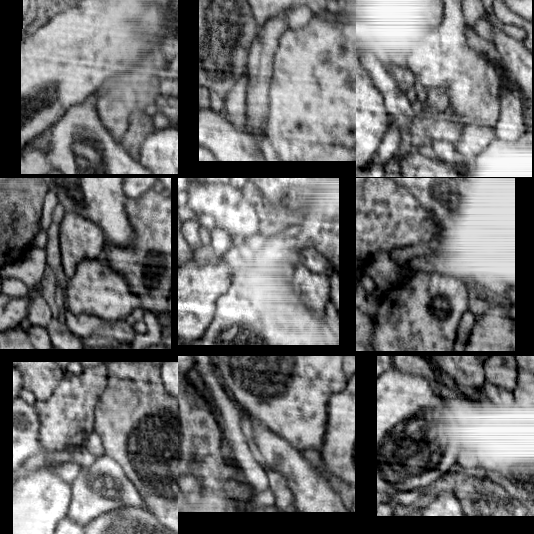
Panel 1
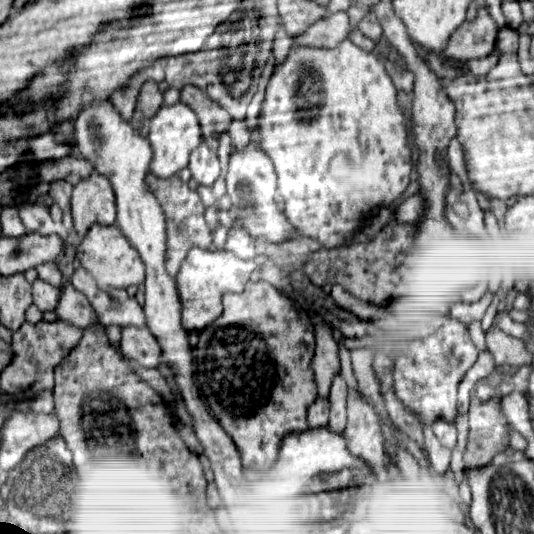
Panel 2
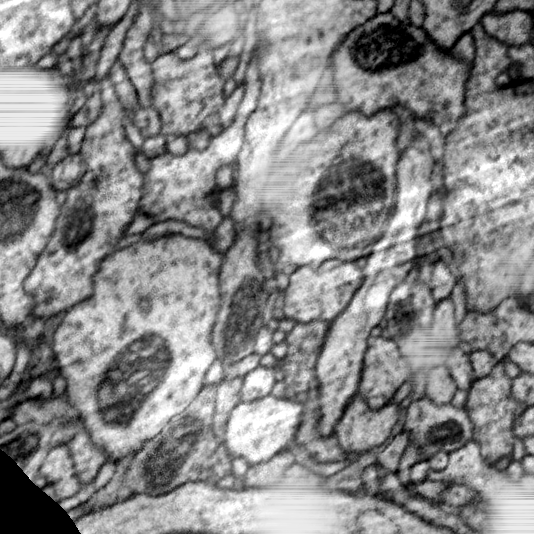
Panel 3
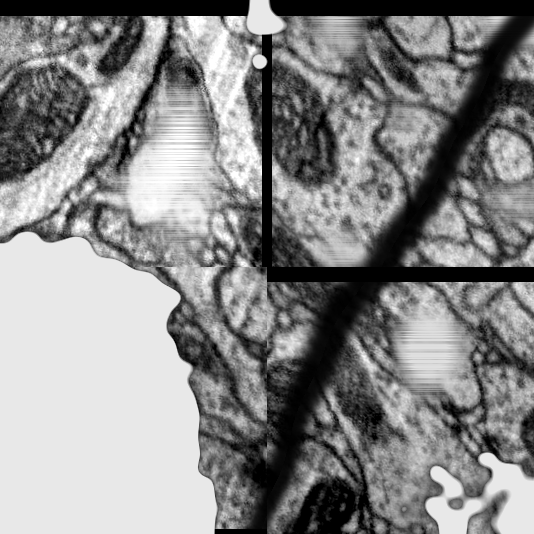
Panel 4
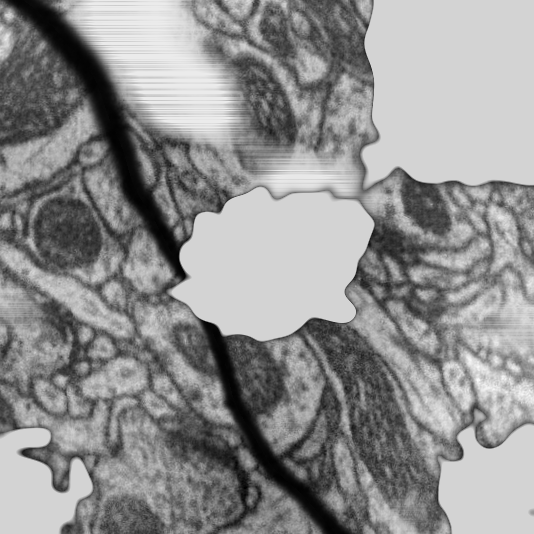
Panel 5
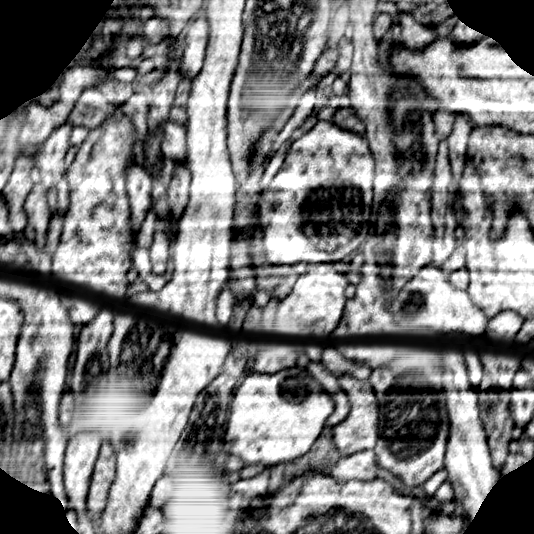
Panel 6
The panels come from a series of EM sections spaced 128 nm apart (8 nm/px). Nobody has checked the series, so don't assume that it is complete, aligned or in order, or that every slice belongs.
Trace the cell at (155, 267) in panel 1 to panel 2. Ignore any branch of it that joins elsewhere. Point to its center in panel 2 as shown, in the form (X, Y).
(187, 229)

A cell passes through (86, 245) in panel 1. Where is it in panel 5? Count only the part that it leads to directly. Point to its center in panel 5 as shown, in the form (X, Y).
(106, 181)

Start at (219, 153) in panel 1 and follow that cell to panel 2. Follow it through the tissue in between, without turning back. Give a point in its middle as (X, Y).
(251, 181)

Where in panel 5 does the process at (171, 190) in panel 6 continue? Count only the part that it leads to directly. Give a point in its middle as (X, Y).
(423, 337)

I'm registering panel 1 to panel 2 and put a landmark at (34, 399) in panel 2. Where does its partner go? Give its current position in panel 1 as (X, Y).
(84, 454)

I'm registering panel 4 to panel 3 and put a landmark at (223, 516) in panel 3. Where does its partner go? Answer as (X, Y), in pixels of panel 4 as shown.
(110, 96)

